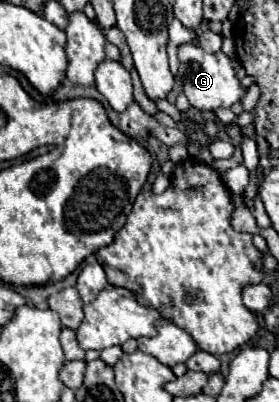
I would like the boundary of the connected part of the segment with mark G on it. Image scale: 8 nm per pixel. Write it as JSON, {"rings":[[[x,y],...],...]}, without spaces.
{"rings":[[[183,43],[177,49],[179,57],[179,77],[183,81],[183,93],[189,99],[191,107],[197,111],[215,111],[217,107],[231,107],[233,103],[241,101],[245,89],[235,77],[231,59],[225,53],[207,53],[197,43]]]}

